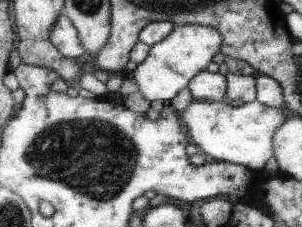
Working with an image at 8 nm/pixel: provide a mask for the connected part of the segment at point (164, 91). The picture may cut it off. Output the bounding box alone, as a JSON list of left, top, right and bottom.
[133,23,223,105]

